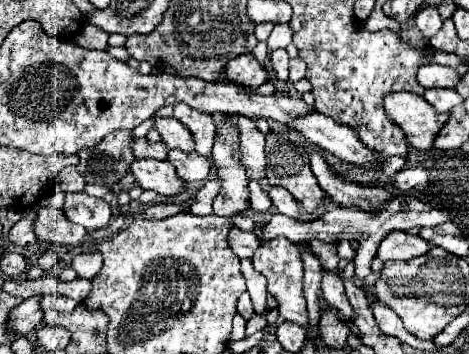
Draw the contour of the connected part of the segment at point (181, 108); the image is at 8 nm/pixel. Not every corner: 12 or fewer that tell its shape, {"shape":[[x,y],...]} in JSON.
{"shape":[[185,102],[175,104],[175,118],[189,128],[195,152],[209,156],[215,140],[211,114]]}

